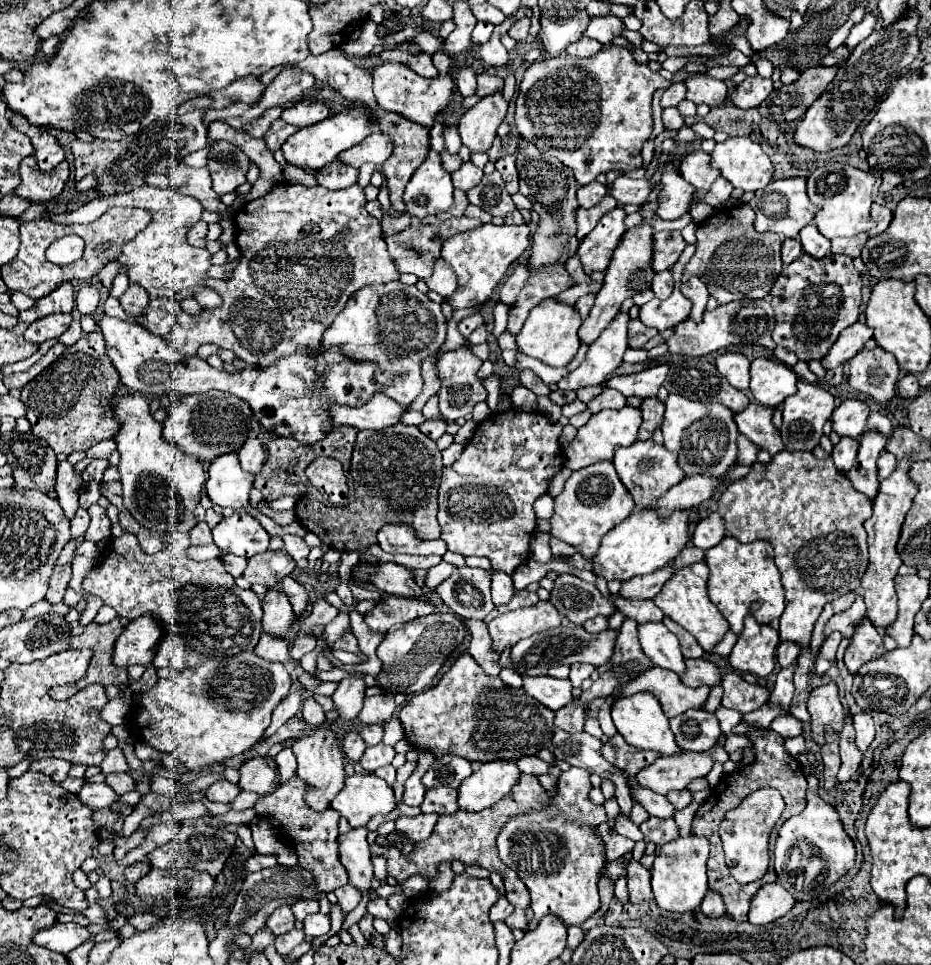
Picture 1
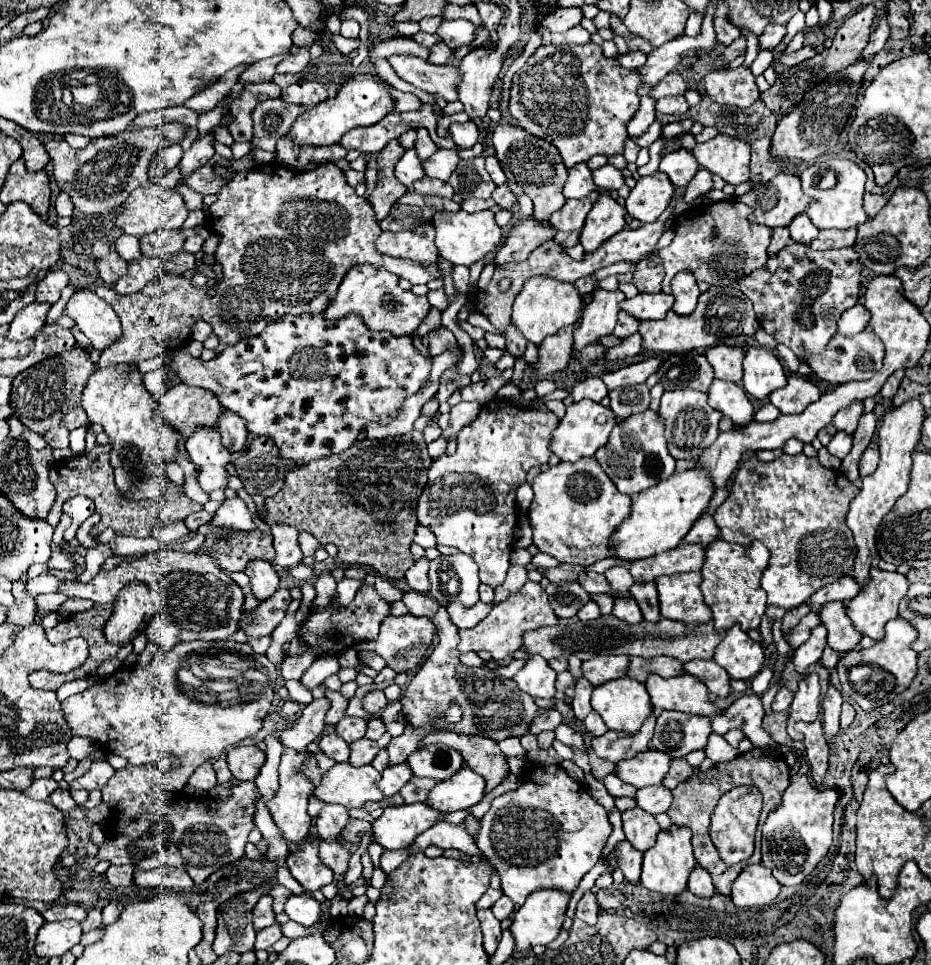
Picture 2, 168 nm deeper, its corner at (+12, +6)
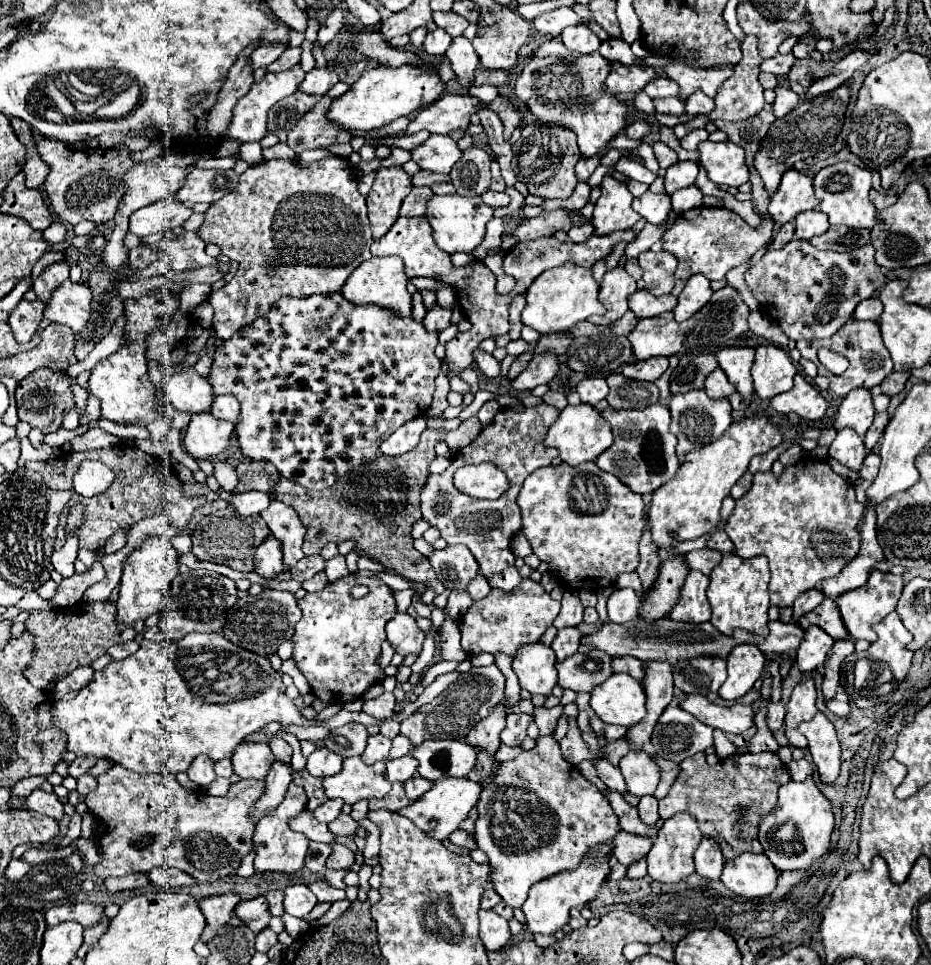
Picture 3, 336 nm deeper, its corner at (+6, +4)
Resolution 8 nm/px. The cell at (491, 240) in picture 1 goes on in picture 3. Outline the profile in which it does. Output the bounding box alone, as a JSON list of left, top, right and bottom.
[425,195,493,253]

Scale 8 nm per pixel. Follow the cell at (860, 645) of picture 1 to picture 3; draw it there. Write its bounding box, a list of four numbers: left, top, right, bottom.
[797,599,847,639]

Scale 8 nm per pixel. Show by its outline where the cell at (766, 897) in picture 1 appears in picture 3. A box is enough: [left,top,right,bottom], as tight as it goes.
[721,853,777,899]

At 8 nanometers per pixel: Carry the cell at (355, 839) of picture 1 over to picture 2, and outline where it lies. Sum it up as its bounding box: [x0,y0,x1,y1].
[315,805,349,843]

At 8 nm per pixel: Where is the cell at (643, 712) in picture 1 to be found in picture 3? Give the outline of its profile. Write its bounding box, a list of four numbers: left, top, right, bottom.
[591,673,645,727]

